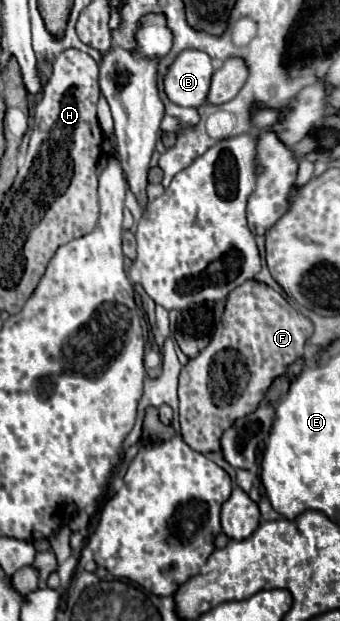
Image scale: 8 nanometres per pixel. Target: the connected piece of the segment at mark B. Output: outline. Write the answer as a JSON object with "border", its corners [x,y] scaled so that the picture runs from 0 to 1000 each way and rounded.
{"border":[[[538,82],[485,121],[485,150],[532,172],[591,172],[609,166],[626,118],[632,101],[609,85]]]}

